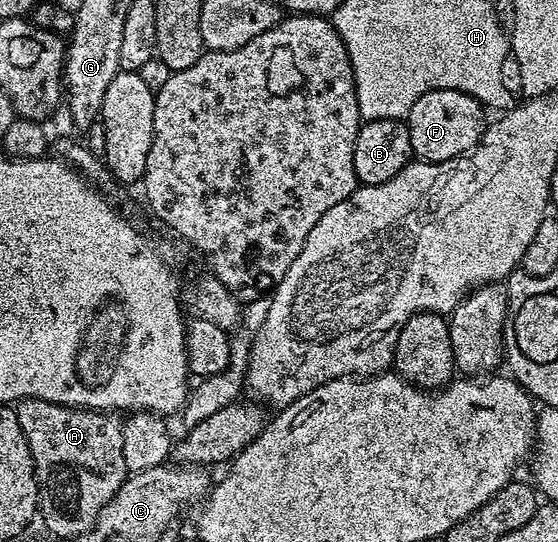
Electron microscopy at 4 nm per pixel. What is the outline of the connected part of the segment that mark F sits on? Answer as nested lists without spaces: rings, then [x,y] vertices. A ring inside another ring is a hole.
[[[439,89],[428,91],[411,105],[407,116],[410,152],[422,163],[442,163],[472,151],[481,141],[487,126],[486,108],[475,98],[470,98],[469,115],[457,115],[463,96],[460,91]]]

